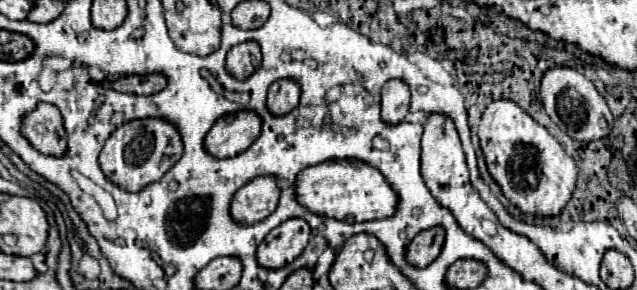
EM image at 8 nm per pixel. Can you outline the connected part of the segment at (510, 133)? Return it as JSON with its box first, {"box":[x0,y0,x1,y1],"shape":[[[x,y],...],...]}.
{"box":[479,97,577,215],"shape":[[[503,97],[487,105],[479,123],[479,141],[491,177],[501,185],[503,195],[523,213],[557,215],[571,199],[577,181],[575,159],[513,99]]]}

